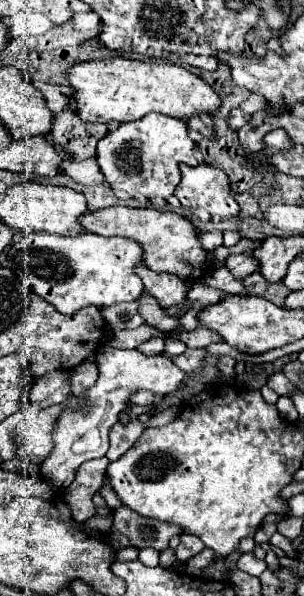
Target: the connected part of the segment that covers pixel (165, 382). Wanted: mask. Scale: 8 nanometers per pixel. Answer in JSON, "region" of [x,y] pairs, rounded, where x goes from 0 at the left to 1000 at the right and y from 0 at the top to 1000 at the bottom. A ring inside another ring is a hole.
{"region":[[[635,475],[635,482],[622,485],[615,502],[648,505],[648,512],[622,520],[592,534],[602,540],[602,554],[582,552],[563,559],[563,569],[549,569],[549,592],[543,596],[516,596],[516,599],[484,599],[470,592],[424,589],[424,586],[372,586],[372,582],[332,582],[319,589],[319,616],[326,616],[326,633],[313,639],[306,649],[293,649],[273,666],[240,666],[234,673],[207,676],[207,690],[174,716],[174,753],[161,760],[161,767],[141,773],[135,780],[135,794],[155,807],[168,807],[168,814],[181,820],[214,820],[234,814],[247,790],[260,787],[260,780],[273,780],[293,770],[319,770],[319,767],[345,767],[352,753],[359,753],[359,720],[391,706],[391,693],[405,686],[418,686],[424,666],[457,656],[457,653],[484,653],[503,656],[510,663],[556,663],[569,656],[582,656],[582,649],[609,639],[615,626],[595,622],[563,599],[602,592],[615,582],[582,569],[582,559],[645,552],[655,545],[648,530],[661,525],[668,515],[688,515],[701,508],[720,508],[740,498],[734,488],[714,488],[701,482],[681,482],[668,475]]]}

